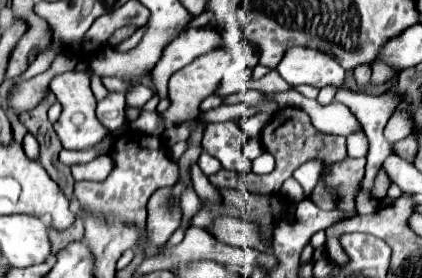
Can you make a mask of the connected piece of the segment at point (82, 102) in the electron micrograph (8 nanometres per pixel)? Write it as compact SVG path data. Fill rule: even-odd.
M63 72L53 76L51 90L57 100L63 104L63 112L59 120L53 124L63 148L67 150L87 150L93 148L107 136L107 128L95 116L95 98L91 92L91 74L89 72Z

